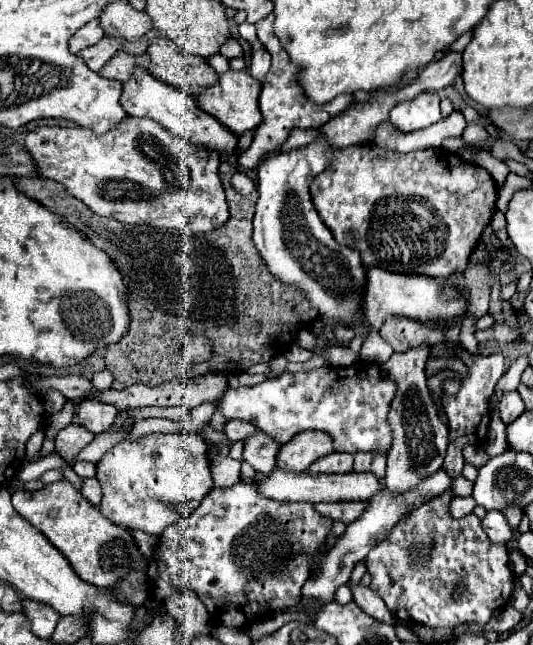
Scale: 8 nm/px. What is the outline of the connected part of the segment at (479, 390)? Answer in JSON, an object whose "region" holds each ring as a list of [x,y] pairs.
{"region":[[[458,350],[458,358],[464,360],[464,364],[468,366],[468,378],[462,380],[462,388],[456,396],[442,396],[442,406],[446,410],[448,416],[448,428],[450,428],[450,444],[448,444],[448,454],[444,460],[444,468],[452,474],[452,476],[460,476],[462,468],[464,468],[464,458],[462,458],[462,446],[458,444],[462,442],[460,436],[470,436],[470,438],[478,438],[484,440],[488,434],[488,422],[490,422],[490,402],[488,398],[494,392],[496,382],[502,378],[504,374],[504,358],[502,354],[490,354],[490,356],[472,356],[464,350]]]}

